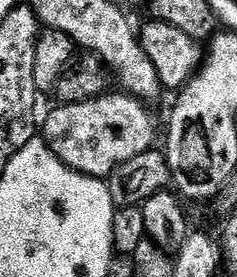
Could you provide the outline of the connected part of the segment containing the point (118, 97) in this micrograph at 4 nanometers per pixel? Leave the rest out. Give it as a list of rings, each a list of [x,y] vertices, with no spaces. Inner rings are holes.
[[[104,92],[97,98],[56,105],[56,110],[41,126],[41,137],[47,147],[69,168],[90,178],[106,179],[125,160],[141,156],[155,142],[155,122],[140,99],[126,93]]]

